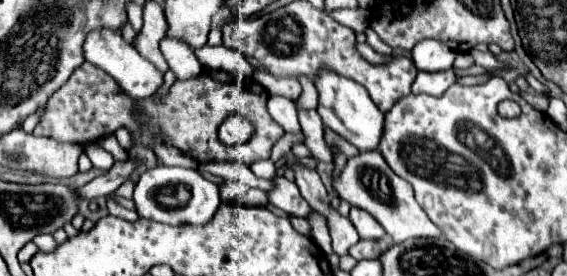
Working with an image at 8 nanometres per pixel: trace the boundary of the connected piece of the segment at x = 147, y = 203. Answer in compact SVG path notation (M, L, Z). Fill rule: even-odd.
M156 166L146 170L134 188L134 204L140 218L170 224L170 226L204 226L212 220L220 206L218 184L202 178L194 168Z

